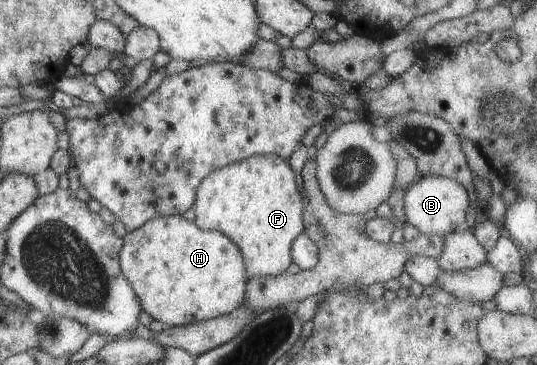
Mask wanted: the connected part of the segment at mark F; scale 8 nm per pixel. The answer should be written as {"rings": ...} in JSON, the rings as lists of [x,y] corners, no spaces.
{"rings":[[[254,154],[242,161],[228,163],[220,169],[214,169],[196,187],[193,205],[196,216],[193,223],[196,227],[216,229],[219,233],[224,233],[232,241],[232,244],[236,245],[242,256],[246,279],[256,276],[276,276],[286,272],[292,263],[290,245],[298,235],[303,233],[305,201],[302,193],[296,188],[294,172],[289,167],[288,161],[272,154]]]}

